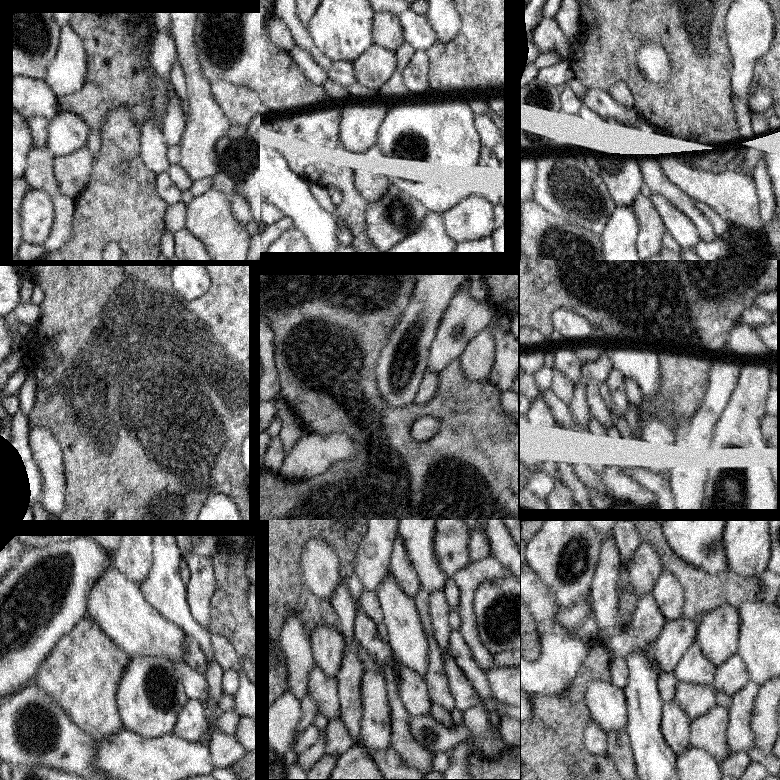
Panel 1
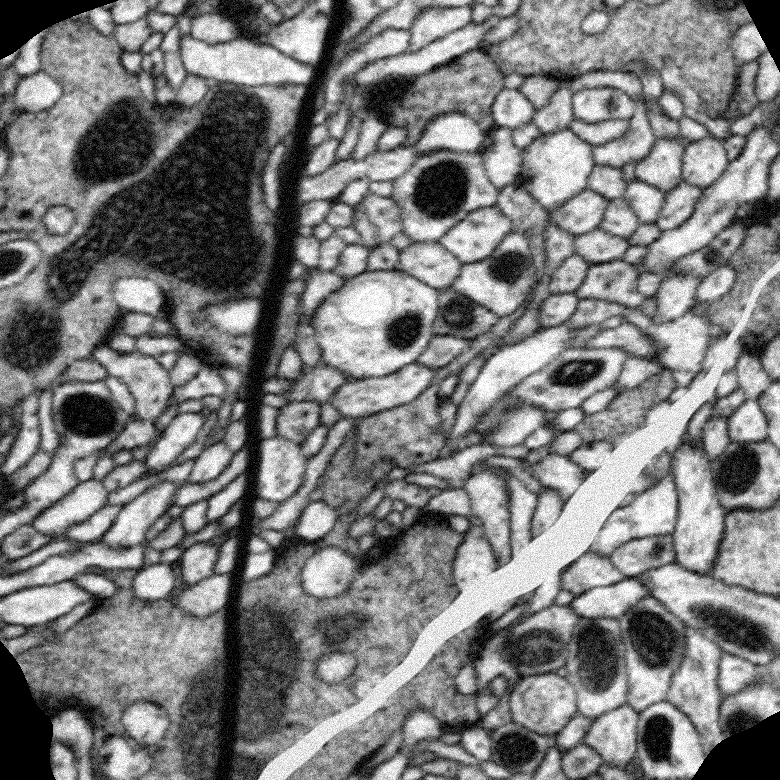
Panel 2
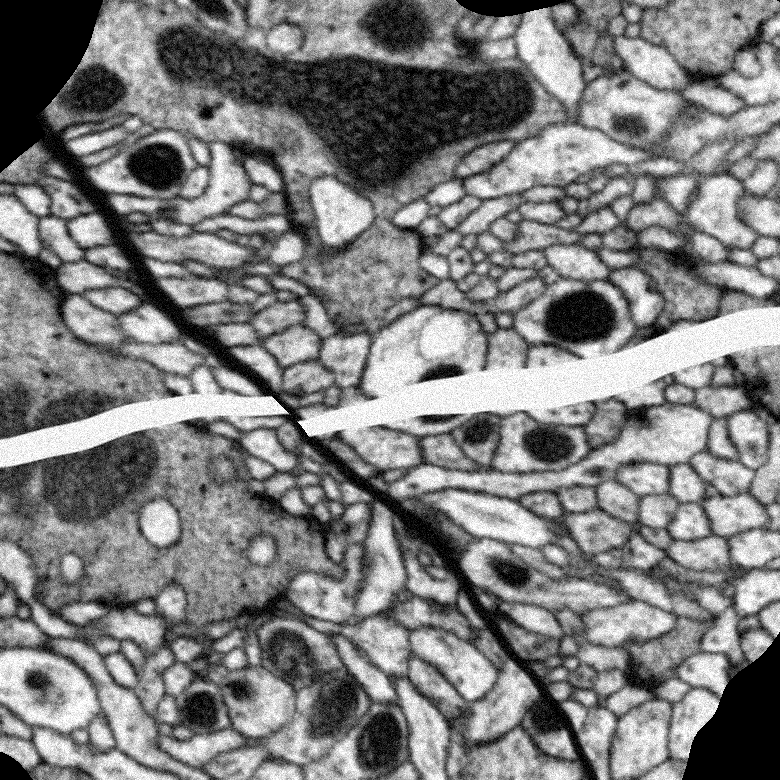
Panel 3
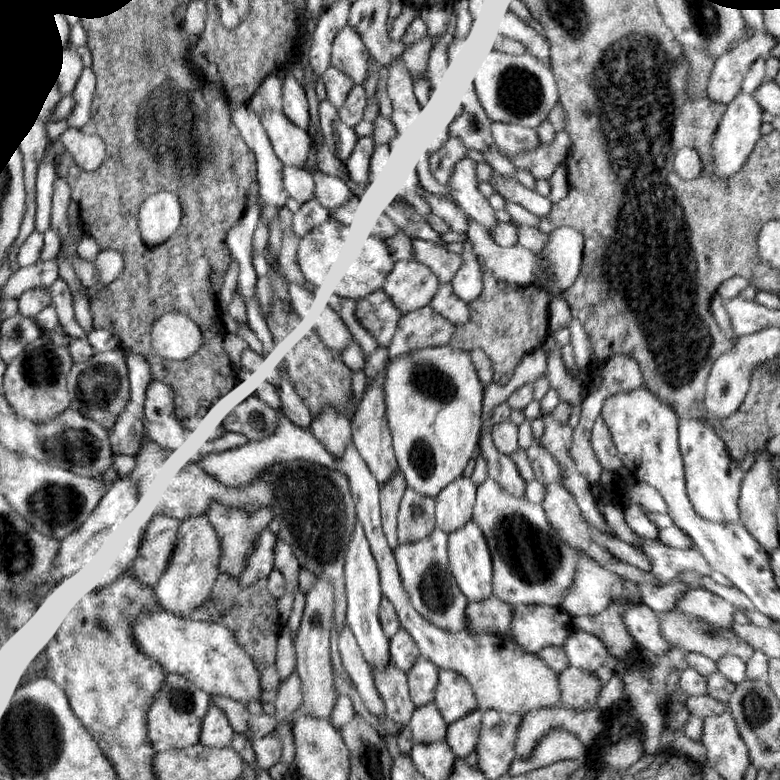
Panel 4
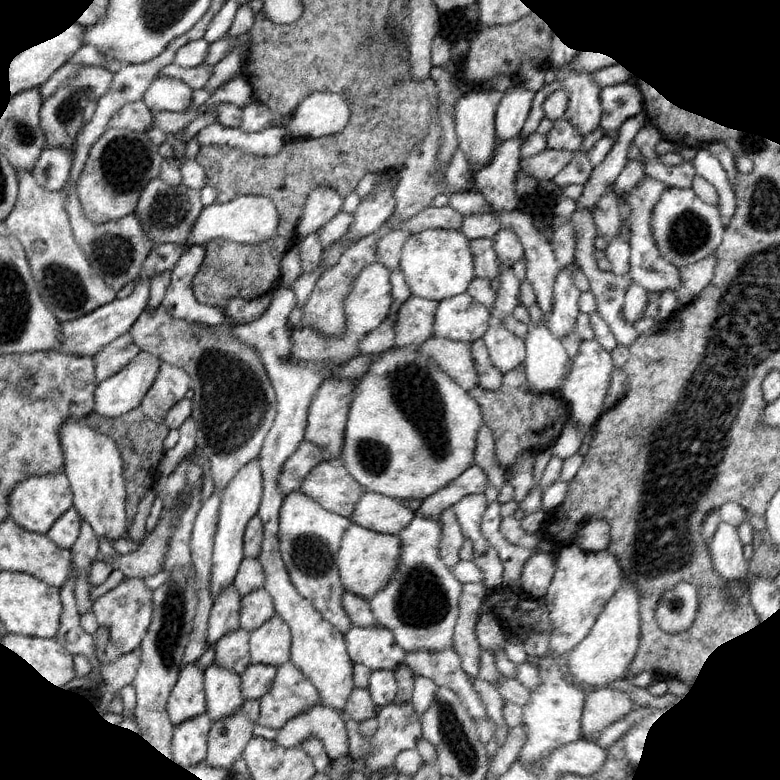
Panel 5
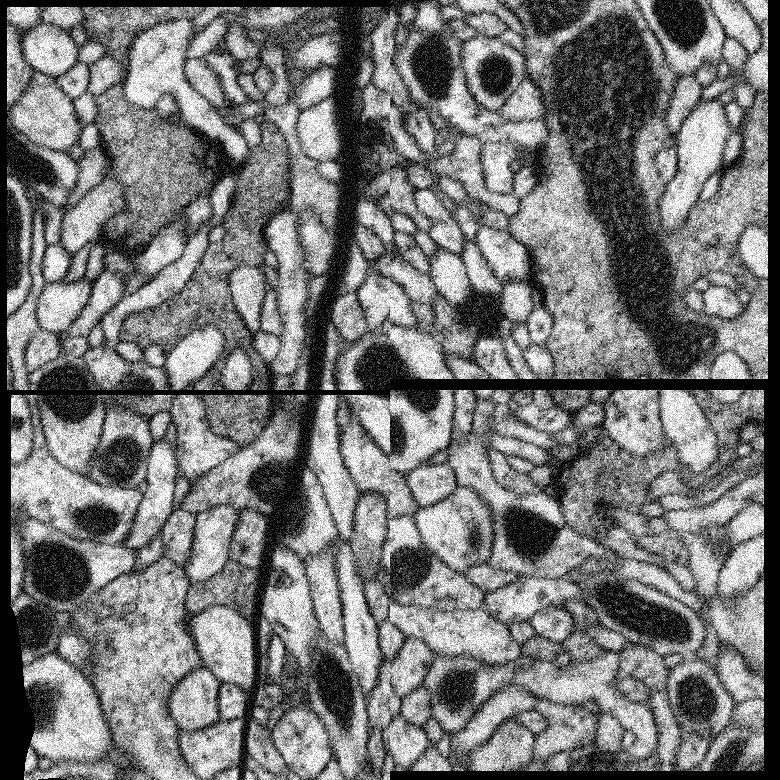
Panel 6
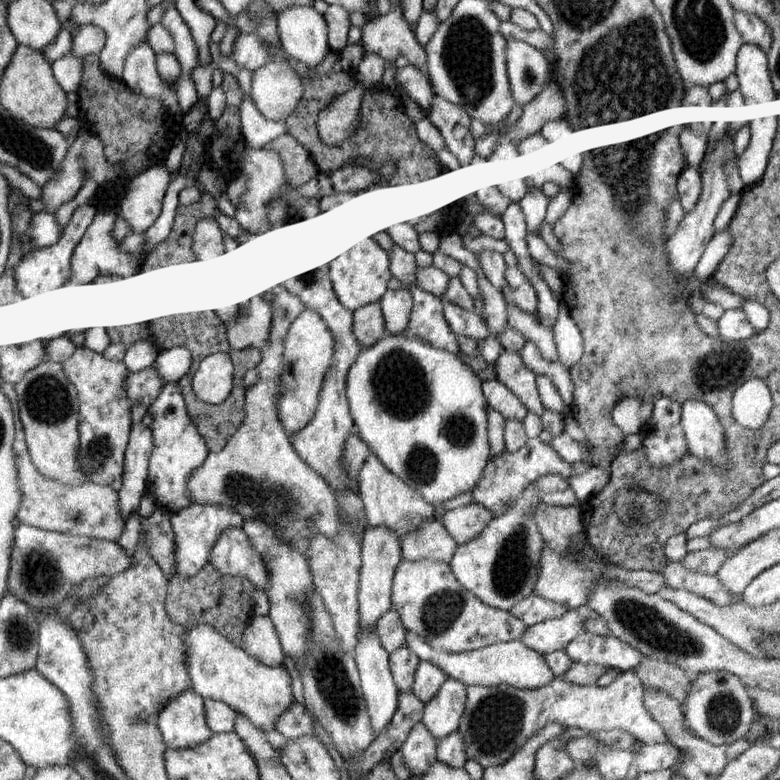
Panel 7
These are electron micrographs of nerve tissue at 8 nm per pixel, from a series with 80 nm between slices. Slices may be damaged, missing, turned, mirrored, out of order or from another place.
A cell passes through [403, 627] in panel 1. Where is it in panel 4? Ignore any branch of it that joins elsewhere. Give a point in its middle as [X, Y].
[348, 54]

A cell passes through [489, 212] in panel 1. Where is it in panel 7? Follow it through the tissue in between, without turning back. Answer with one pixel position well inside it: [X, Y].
[466, 523]

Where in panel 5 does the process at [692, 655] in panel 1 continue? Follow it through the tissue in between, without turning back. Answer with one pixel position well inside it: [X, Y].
[231, 653]

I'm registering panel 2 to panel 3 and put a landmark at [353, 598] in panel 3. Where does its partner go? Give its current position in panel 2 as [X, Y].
[504, 539]

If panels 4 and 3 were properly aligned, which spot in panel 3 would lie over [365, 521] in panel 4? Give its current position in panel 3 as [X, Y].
[447, 490]

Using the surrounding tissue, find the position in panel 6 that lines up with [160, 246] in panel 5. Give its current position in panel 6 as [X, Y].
[150, 426]

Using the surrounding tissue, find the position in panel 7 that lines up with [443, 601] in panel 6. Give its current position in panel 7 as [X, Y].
[479, 637]

